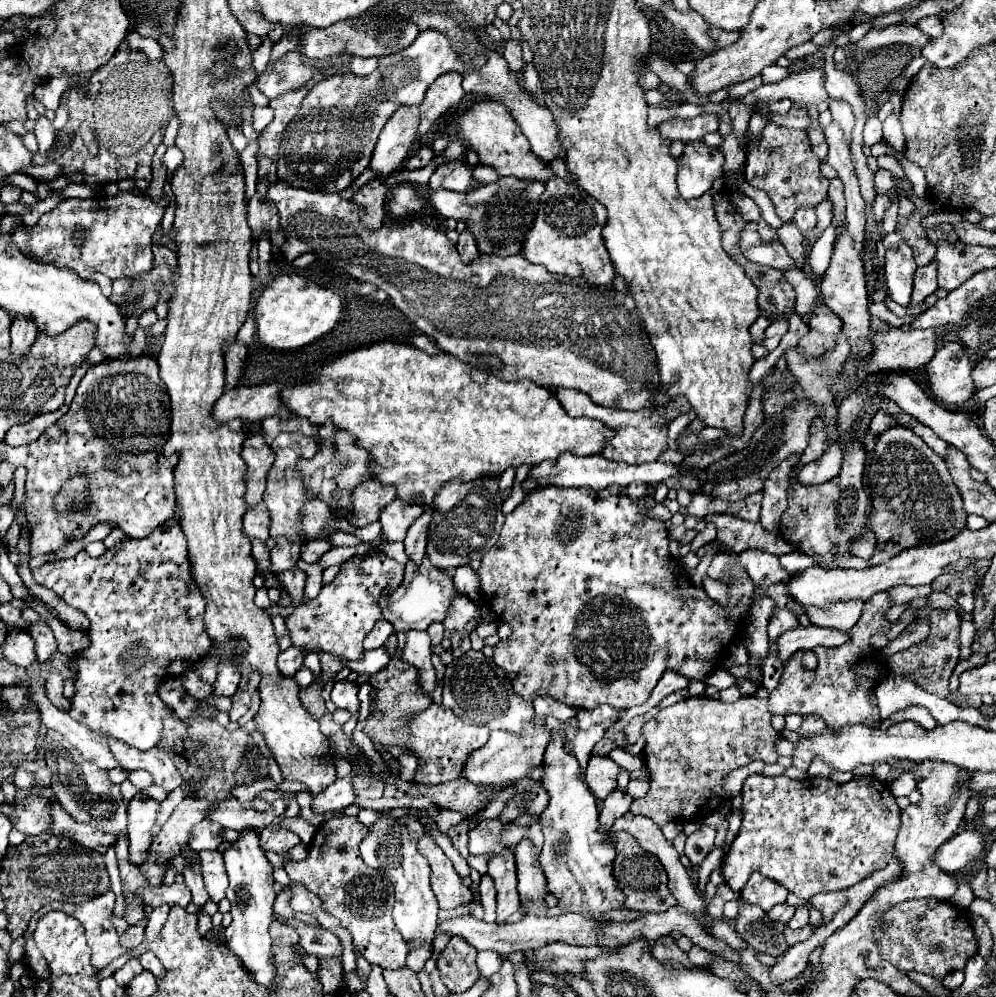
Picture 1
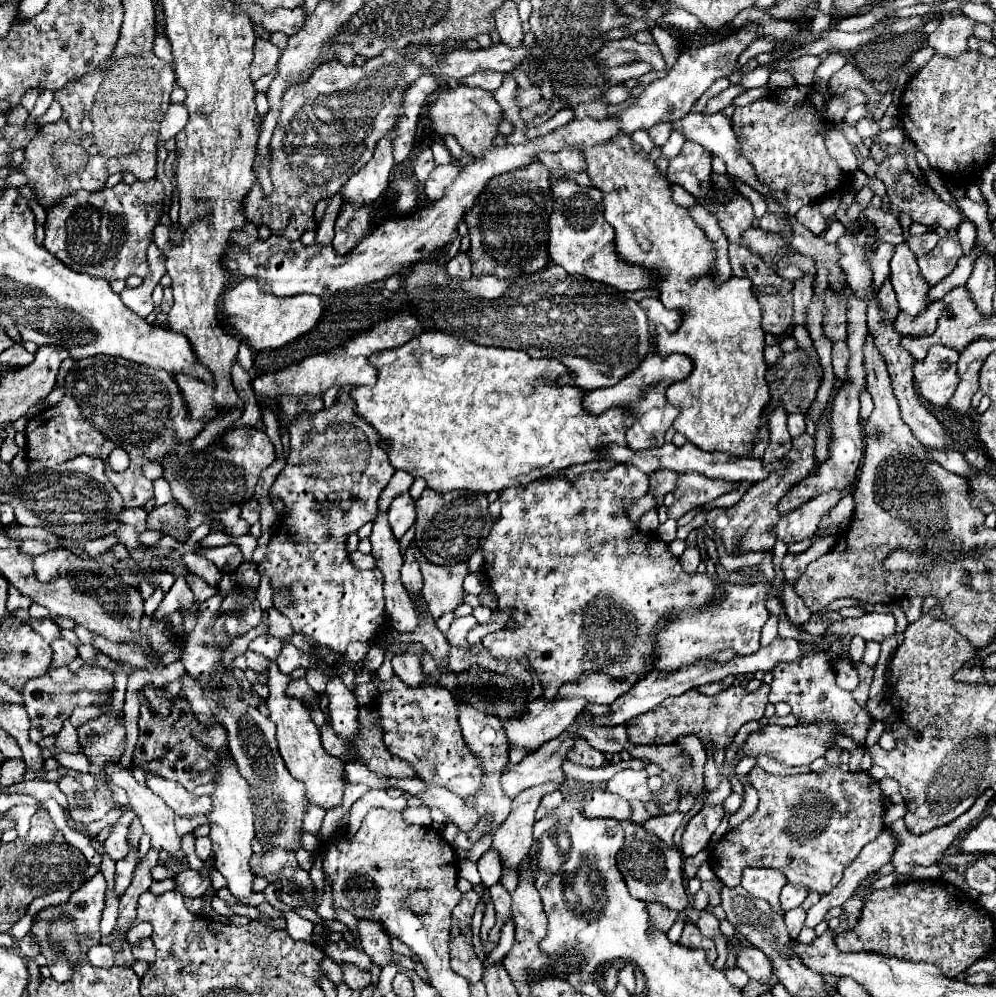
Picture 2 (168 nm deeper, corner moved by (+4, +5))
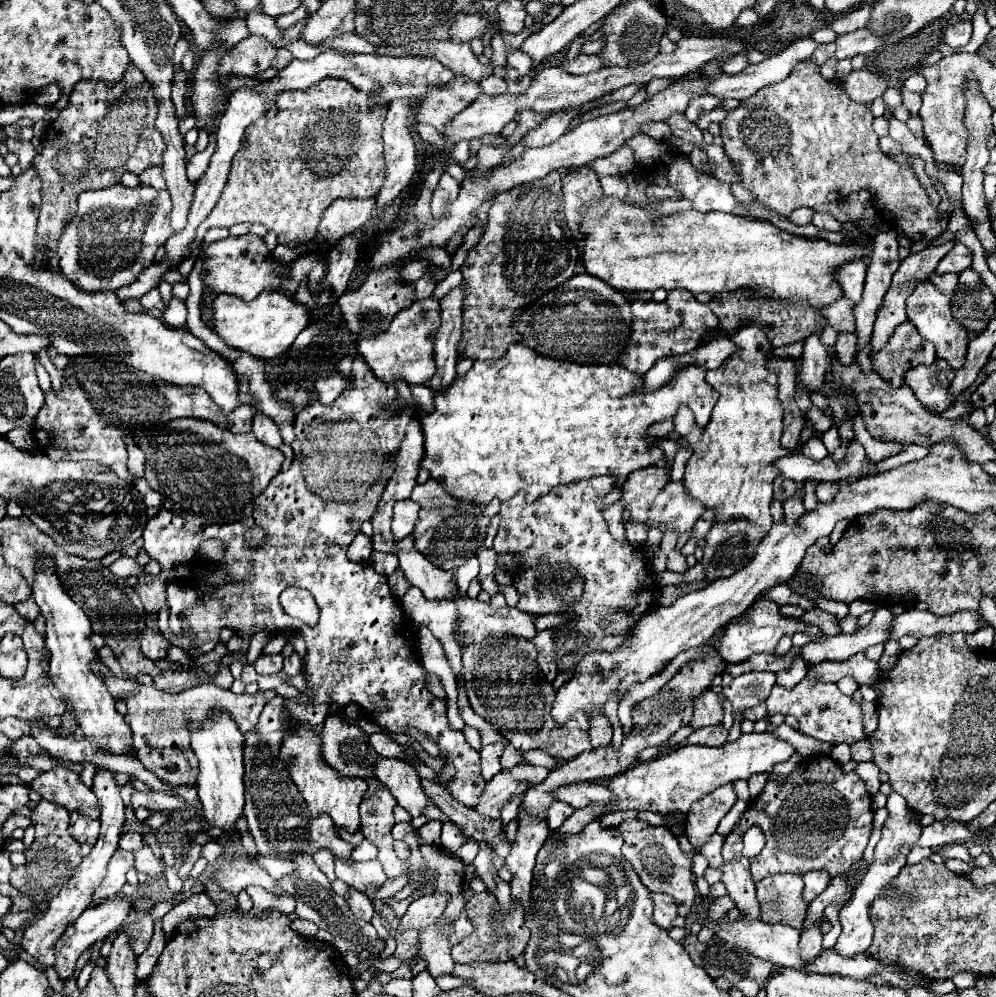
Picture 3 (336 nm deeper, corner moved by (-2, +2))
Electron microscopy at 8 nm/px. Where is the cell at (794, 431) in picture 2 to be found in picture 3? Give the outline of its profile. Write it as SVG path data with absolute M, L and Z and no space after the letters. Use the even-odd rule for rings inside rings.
M814 436L814 438L810 438L810 440L804 444L802 454L808 456L808 458L812 458L812 460L822 460L822 458L826 458L828 450L826 450L826 446L822 444L820 436Z

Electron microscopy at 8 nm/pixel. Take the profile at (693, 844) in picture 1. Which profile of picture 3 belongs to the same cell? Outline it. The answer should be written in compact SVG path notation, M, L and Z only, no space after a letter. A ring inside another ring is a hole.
M728 782L714 792L706 794L702 800L698 800L690 812L688 812L688 822L686 822L686 834L694 850L700 850L708 838L716 832L718 822L730 812L730 808L736 802L736 792L734 784Z

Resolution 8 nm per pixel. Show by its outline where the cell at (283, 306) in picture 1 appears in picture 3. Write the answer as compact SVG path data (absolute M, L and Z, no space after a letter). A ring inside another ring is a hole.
M262 292L252 302L238 300L230 294L218 294L212 304L212 326L214 332L234 350L248 352L256 358L268 360L286 352L296 336L308 326L310 318L306 308L294 304L292 298L286 298L280 292Z

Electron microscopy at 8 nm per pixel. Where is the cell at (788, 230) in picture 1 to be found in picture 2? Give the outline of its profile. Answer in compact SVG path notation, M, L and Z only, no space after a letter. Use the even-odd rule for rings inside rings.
M804 271L802 279L794 281L794 323L804 325L806 321L806 307L810 303L812 297L812 275L808 271Z

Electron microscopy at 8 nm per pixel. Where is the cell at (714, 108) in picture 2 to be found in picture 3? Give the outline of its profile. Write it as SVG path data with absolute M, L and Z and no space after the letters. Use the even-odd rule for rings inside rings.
M704 94L704 96L696 96L694 100L690 100L690 104L688 104L688 108L686 108L686 118L688 118L690 122L694 122L698 116L710 112L710 110L714 110L714 108L718 108L720 102L722 102L722 100L714 100L714 96L706 96L706 94Z

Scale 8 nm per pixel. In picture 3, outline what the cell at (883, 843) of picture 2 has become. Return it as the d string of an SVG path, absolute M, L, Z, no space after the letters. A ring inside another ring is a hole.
M940 820L940 822L934 822L926 828L922 828L922 836L920 836L916 846L936 850L936 848L942 848L946 844L968 842L972 836L974 834L966 828L966 824L954 822L954 820Z

